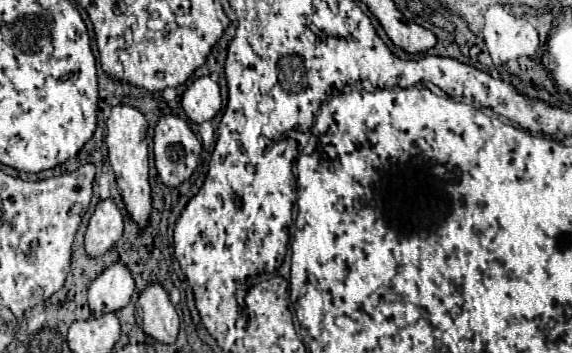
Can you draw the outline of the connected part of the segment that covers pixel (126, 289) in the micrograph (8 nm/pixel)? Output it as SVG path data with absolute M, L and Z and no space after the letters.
M113 263L89 285L89 307L93 317L115 313L123 309L135 291L135 281L129 269L121 263Z

